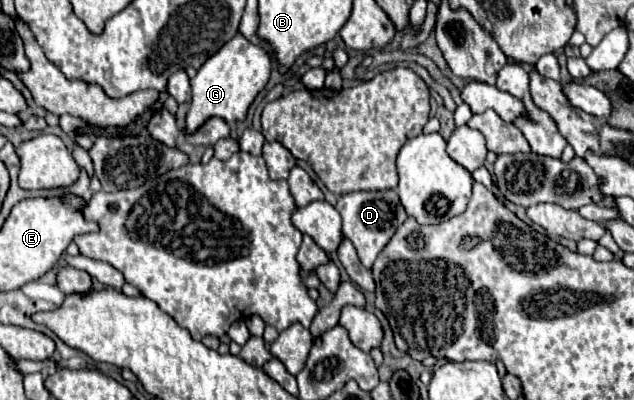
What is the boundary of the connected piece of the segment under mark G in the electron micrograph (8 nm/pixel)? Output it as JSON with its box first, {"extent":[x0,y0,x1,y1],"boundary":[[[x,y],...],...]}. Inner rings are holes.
{"extent":[184,34,270,134],"boundary":[[[236,34],[230,42],[226,42],[214,56],[210,56],[196,76],[190,80],[192,84],[192,104],[186,114],[184,134],[194,134],[206,120],[218,116],[228,122],[242,122],[248,114],[250,104],[256,94],[266,86],[270,76],[270,56],[264,48],[248,42],[242,34]]]}

